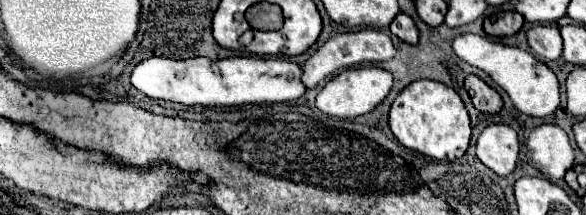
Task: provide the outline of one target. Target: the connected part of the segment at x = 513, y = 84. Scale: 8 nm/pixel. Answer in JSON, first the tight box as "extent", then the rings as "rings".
{"extent":[453,34,561,118],"rings":[[[477,34],[457,36],[453,40],[453,50],[463,62],[467,62],[471,66],[477,66],[483,72],[487,72],[491,76],[491,80],[495,84],[499,84],[509,94],[513,106],[519,112],[523,112],[527,116],[535,116],[535,118],[545,118],[545,116],[553,114],[555,108],[559,106],[561,94],[559,94],[557,76],[543,62],[539,62],[533,54],[529,54],[521,48],[491,42],[483,36],[477,36]]]}

